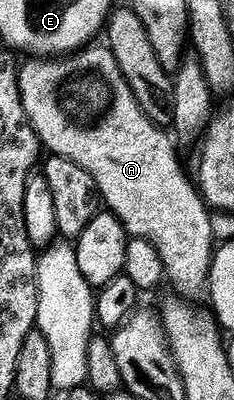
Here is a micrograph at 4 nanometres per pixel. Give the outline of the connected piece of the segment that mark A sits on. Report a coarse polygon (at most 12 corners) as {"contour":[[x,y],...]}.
{"contour":[[108,46],[16,68],[42,148],[87,169],[173,291],[210,208]]}

